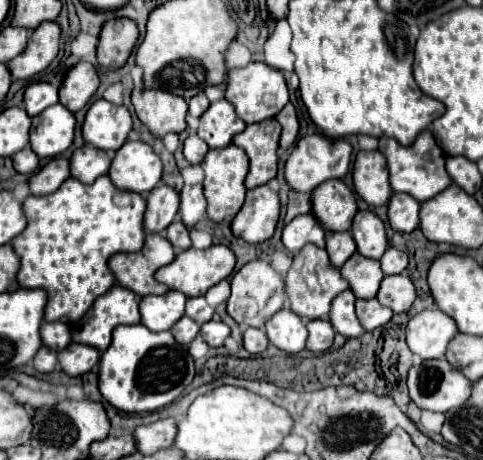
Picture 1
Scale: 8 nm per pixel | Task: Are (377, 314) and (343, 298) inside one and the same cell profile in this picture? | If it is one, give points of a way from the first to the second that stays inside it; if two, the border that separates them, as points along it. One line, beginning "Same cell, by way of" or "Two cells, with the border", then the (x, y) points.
Two cells, with the border (357, 299), (355, 303), (355, 311), (358, 315), (358, 320), (360, 320), (360, 322), (362, 323), (362, 326), (364, 327), (365, 331)

